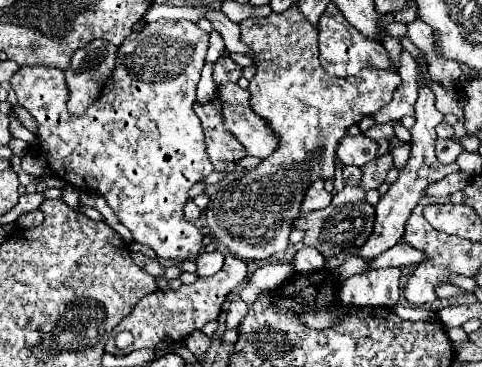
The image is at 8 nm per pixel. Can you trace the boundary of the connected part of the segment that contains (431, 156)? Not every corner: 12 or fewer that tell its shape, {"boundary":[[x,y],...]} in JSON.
{"boundary":[[419,69],[411,157],[375,207],[361,247],[371,259],[401,241],[429,183],[457,171],[435,159],[443,113]]}

